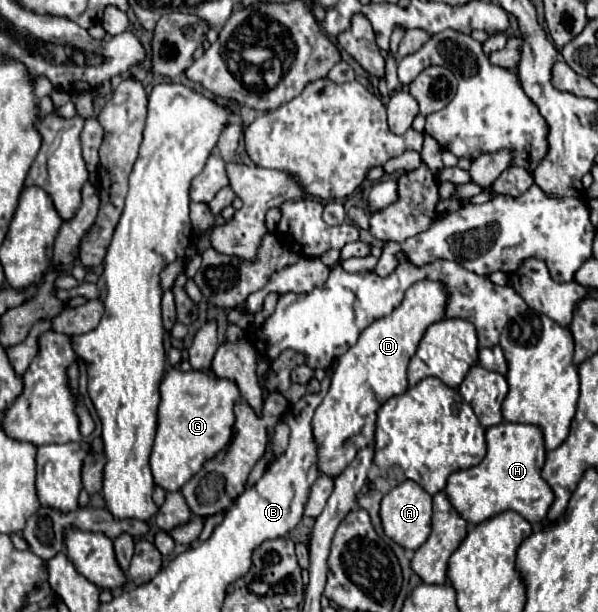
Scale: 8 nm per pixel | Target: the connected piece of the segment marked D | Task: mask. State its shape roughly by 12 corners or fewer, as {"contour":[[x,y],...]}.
{"contour":[[423,279],[339,357],[313,417],[319,471],[373,443],[377,411],[447,287]]}

